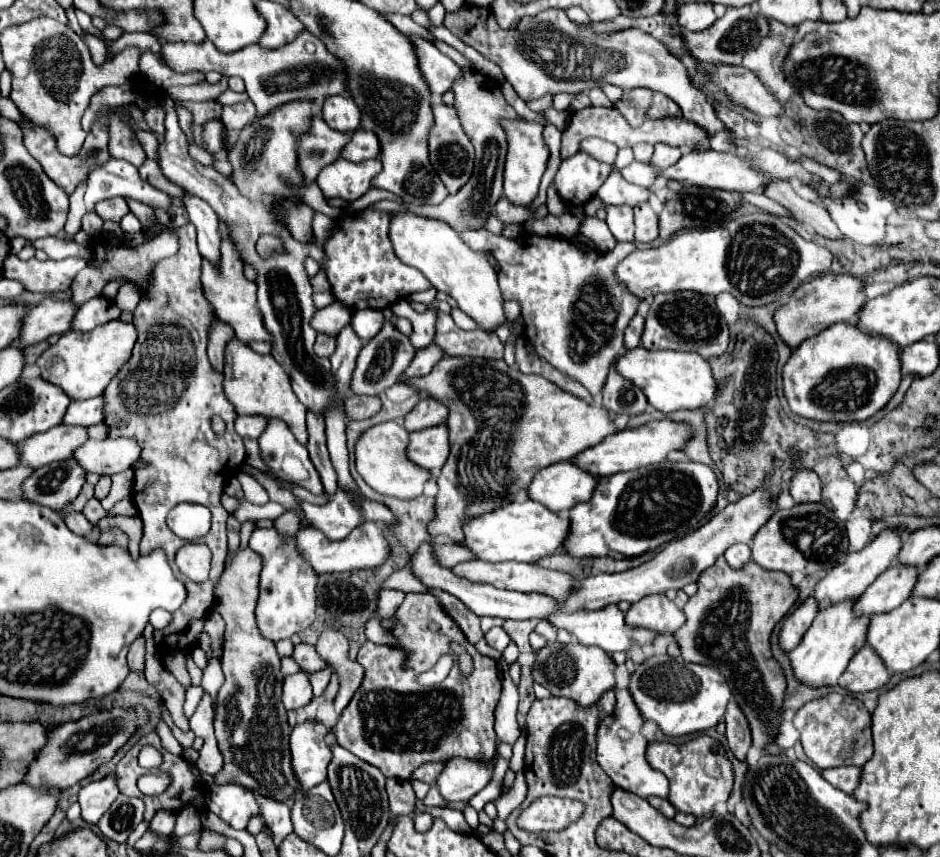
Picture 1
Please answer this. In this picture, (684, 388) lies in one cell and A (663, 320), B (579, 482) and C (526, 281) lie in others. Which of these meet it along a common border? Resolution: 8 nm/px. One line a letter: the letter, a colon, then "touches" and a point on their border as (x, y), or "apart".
A: touches (677, 350)
B: apart
C: touches (616, 358)

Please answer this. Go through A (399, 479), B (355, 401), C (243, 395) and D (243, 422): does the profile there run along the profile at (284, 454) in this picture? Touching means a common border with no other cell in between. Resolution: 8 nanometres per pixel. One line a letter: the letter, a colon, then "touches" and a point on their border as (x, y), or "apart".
A: apart
B: apart
C: touches (289, 428)
D: touches (264, 428)

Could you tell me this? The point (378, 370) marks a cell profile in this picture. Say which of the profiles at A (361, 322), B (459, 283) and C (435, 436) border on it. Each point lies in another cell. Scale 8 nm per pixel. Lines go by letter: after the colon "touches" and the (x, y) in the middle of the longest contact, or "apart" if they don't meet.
A: touches (380, 328)
B: apart
C: apart

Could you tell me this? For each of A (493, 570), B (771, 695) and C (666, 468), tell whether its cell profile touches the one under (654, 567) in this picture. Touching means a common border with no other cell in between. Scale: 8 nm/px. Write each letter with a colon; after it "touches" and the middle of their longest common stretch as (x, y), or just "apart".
A: touches (571, 592)
B: touches (710, 565)
C: touches (688, 532)

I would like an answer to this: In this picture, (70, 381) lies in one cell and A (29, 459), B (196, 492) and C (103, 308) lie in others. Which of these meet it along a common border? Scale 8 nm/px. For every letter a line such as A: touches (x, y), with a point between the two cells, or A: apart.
A: touches (73, 425)
B: touches (118, 370)
C: touches (94, 327)

